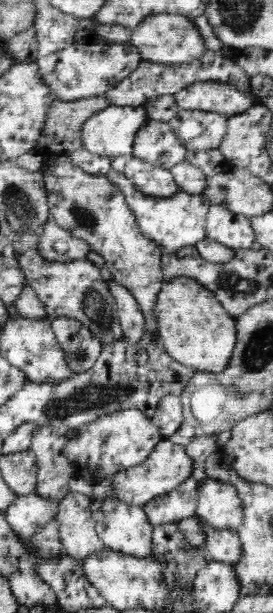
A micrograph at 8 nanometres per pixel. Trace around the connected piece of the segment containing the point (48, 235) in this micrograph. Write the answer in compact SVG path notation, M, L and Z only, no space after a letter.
M49 221L38 239L37 254L49 263L79 261L89 252L90 249L85 242L61 230L53 221Z

